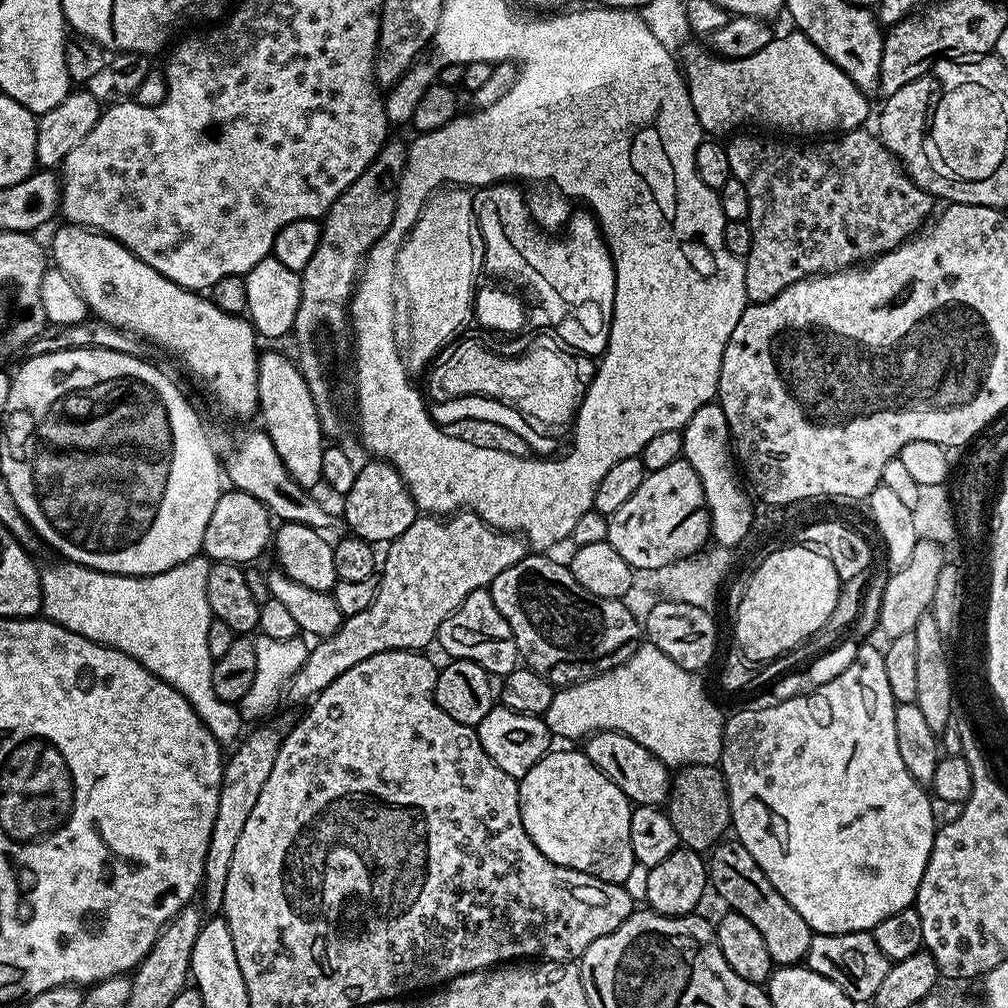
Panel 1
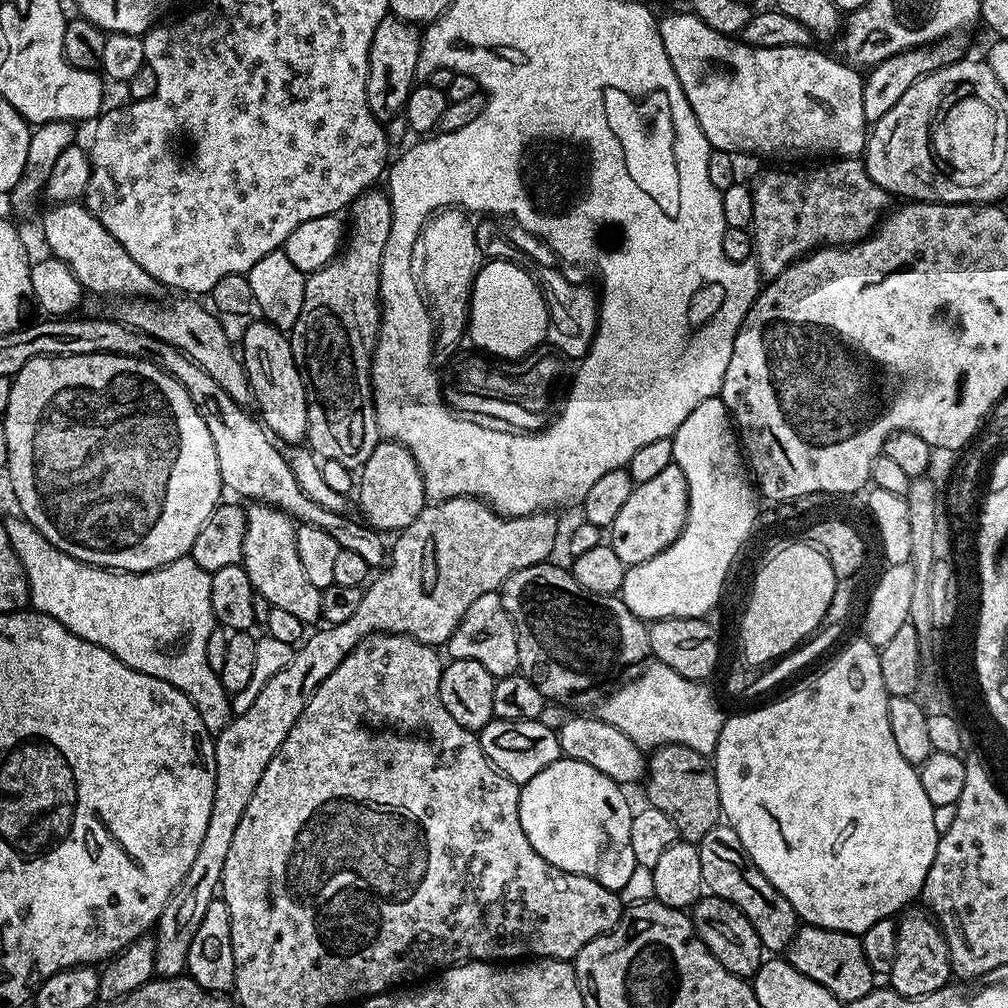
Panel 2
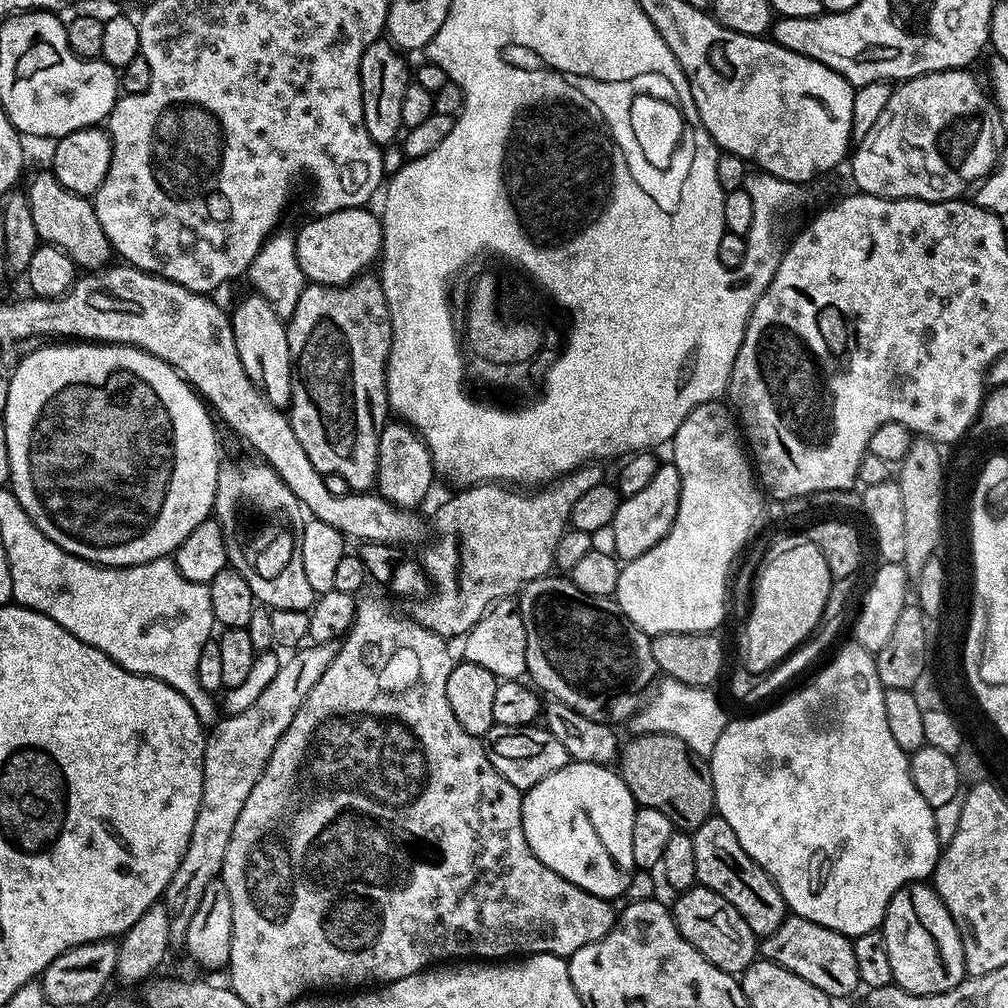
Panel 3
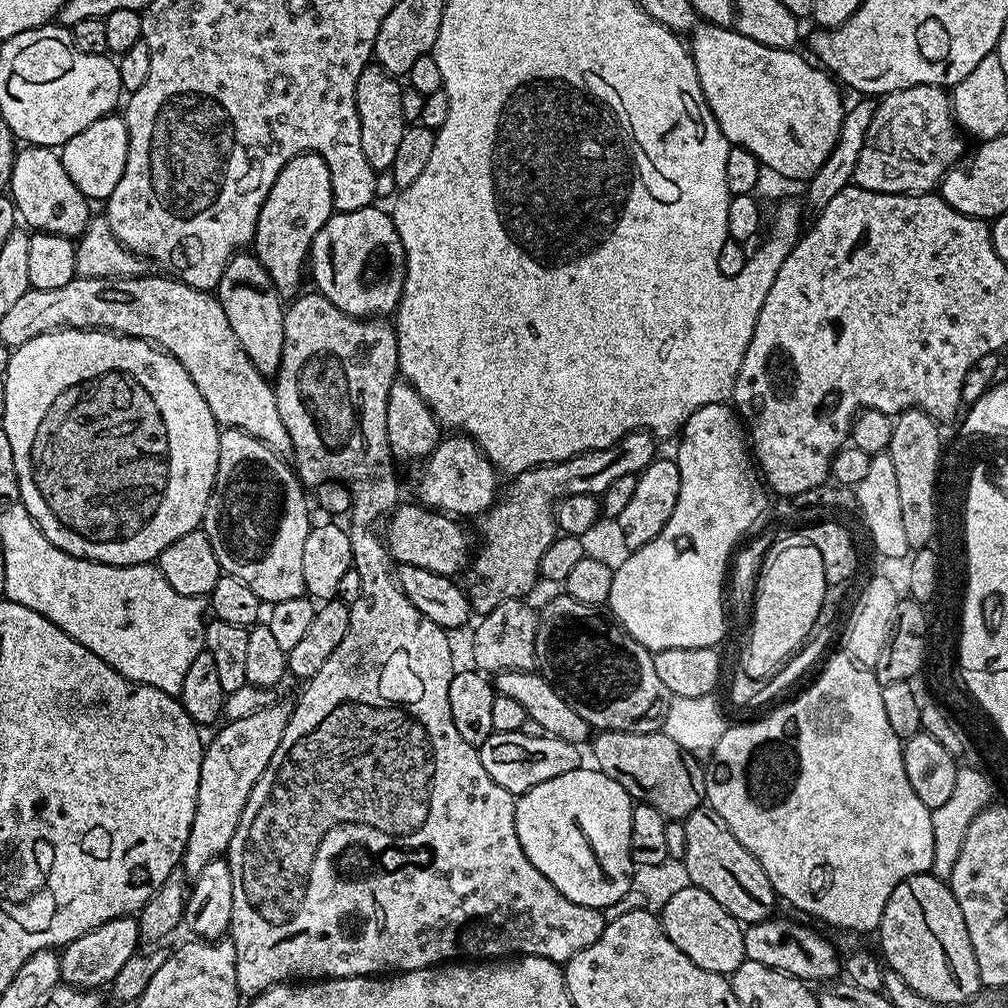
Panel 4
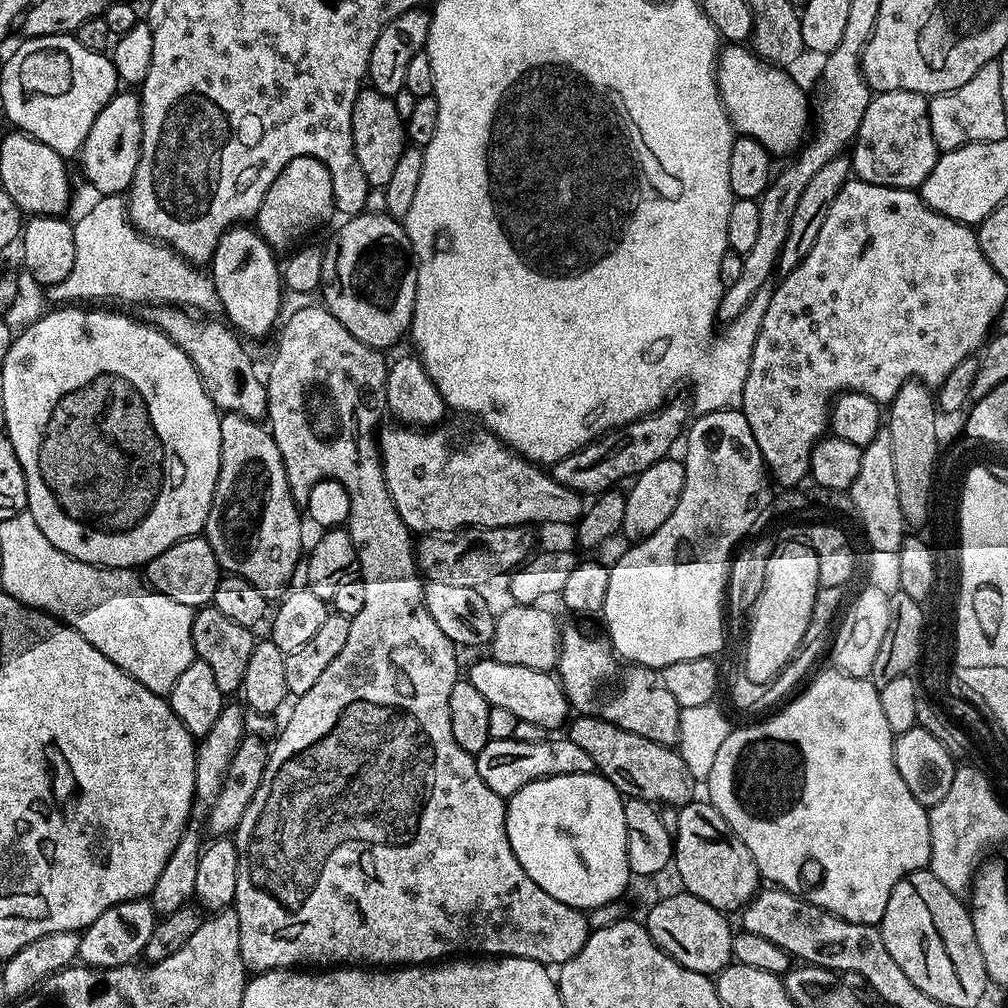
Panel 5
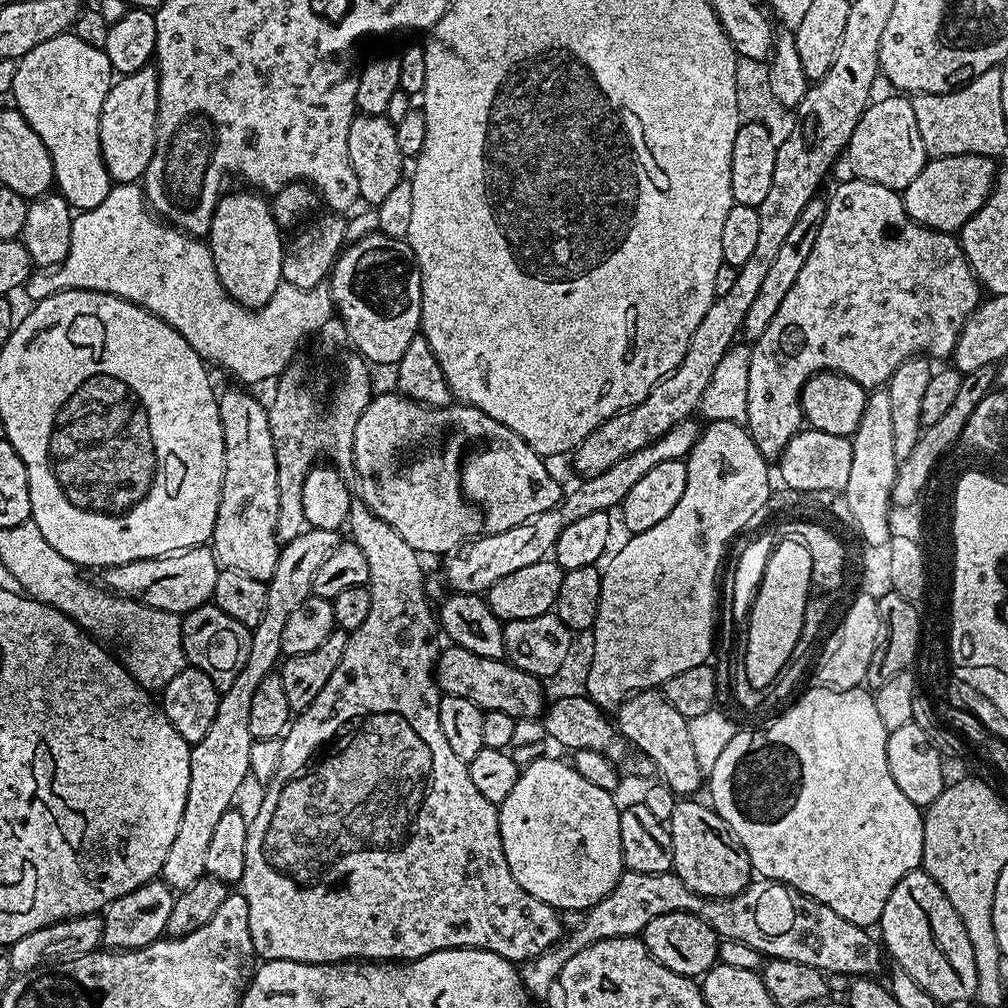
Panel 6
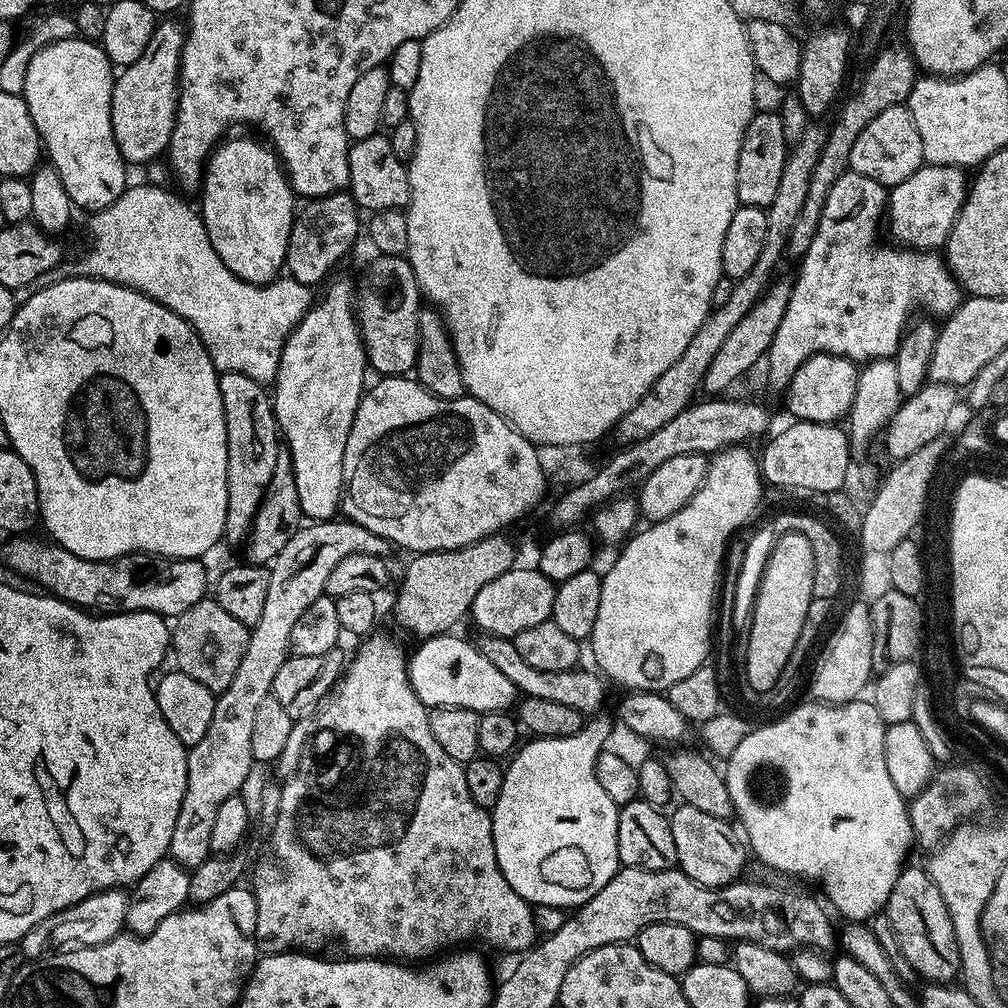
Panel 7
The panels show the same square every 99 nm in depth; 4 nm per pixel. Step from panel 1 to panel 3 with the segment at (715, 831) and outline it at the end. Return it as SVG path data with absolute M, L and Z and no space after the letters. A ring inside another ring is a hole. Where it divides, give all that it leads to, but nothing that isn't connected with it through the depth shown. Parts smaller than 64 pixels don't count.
M641 732L631 737L629 744L625 743L618 753L618 771L626 782L632 797L641 808L658 810L670 818L670 822L680 830L695 830L714 815L716 795L712 781L712 769L705 757L694 752L682 738L674 738L661 732Z

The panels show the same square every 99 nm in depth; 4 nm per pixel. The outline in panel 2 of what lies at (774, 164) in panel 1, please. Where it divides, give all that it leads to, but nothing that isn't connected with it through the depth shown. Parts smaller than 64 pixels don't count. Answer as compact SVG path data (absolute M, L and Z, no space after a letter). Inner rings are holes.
M832 158L817 164L820 164L817 168L796 168L793 172L768 172L752 188L752 251L761 277L775 278L782 275L794 261L815 252L817 248L857 244L860 240L868 239L879 225L882 213L889 207L889 193L873 182L864 168L863 159Z

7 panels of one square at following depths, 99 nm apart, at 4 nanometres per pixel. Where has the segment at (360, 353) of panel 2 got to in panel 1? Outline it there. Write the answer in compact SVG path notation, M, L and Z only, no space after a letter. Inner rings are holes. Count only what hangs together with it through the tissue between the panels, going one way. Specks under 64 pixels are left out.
M395 138L385 142L374 162L370 162L370 166L366 166L366 170L362 170L362 174L358 174L358 178L350 182L350 186L346 186L343 194L324 213L318 246L314 246L310 262L306 262L303 272L300 273L302 298L298 302L298 318L292 327L294 337L296 336L294 356L299 363L300 373L306 378L306 386L310 386L310 398L314 398L314 406L318 406L320 425L328 438L342 435L348 428L348 419L351 416L353 419L354 416L354 396L350 391L350 357L354 352L350 323L352 291L356 288L356 281L360 278L368 251L395 221L396 199L407 161L407 143L399 144Z

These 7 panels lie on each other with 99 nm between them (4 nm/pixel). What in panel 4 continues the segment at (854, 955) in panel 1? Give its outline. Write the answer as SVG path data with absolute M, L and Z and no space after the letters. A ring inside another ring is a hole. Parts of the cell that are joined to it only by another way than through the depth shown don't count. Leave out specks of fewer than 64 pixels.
M769 918L761 924L749 924L744 928L744 955L747 959L762 962L762 966L770 966L805 982L832 982L841 975L842 956L836 953L835 946L826 937L819 936L804 924L776 919Z

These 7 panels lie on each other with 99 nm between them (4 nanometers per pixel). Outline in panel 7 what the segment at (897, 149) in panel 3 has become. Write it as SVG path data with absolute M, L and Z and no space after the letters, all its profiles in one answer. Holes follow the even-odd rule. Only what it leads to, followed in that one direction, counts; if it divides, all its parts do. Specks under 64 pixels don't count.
M895 104L882 110L882 114L878 114L878 118L874 118L874 122L870 122L862 134L858 134L854 150L850 150L848 166L851 171L866 178L874 178L882 185L891 186L910 178L910 174L914 174L924 163L922 140L914 118L904 104Z

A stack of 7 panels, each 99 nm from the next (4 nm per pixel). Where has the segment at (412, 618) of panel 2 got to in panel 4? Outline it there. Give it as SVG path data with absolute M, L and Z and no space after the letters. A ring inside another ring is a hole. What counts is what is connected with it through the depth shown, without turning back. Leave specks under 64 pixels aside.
M643 430L628 432L621 440L605 448L593 448L583 452L581 456L569 456L557 464L541 464L527 468L524 472L515 473L509 479L512 481L509 482L508 489L505 492L503 489L502 495L496 503L483 513L479 523L481 522L480 532L484 537L480 540L480 549L477 552L475 549L474 555L471 557L470 567L463 573L465 576L464 580L462 579L462 587L468 593L473 613L483 614L494 610L494 606L507 600L519 600L527 597L529 595L527 592L535 586L536 580L541 579L542 554L546 554L546 550L550 550L550 546L556 541L558 535L557 503L567 496L577 496L578 494L599 497L618 478L639 476L642 470L646 470L646 466L650 466L652 460L657 459L656 444L658 444L657 437L653 436L651 432ZM272 704L261 706L256 711L246 714L244 718L229 720L225 728L211 741L207 741L198 778L198 798L194 806L194 826L190 826L190 838L186 838L186 850L182 861L185 877L195 878L210 862L221 859L230 846L230 838L234 838L234 830L238 830L238 822L242 818L242 810L246 810L246 802L250 798L250 790L262 778L266 766L270 766L270 758L274 758L274 750L278 750L278 742L282 742L282 734L288 725L289 705Z

